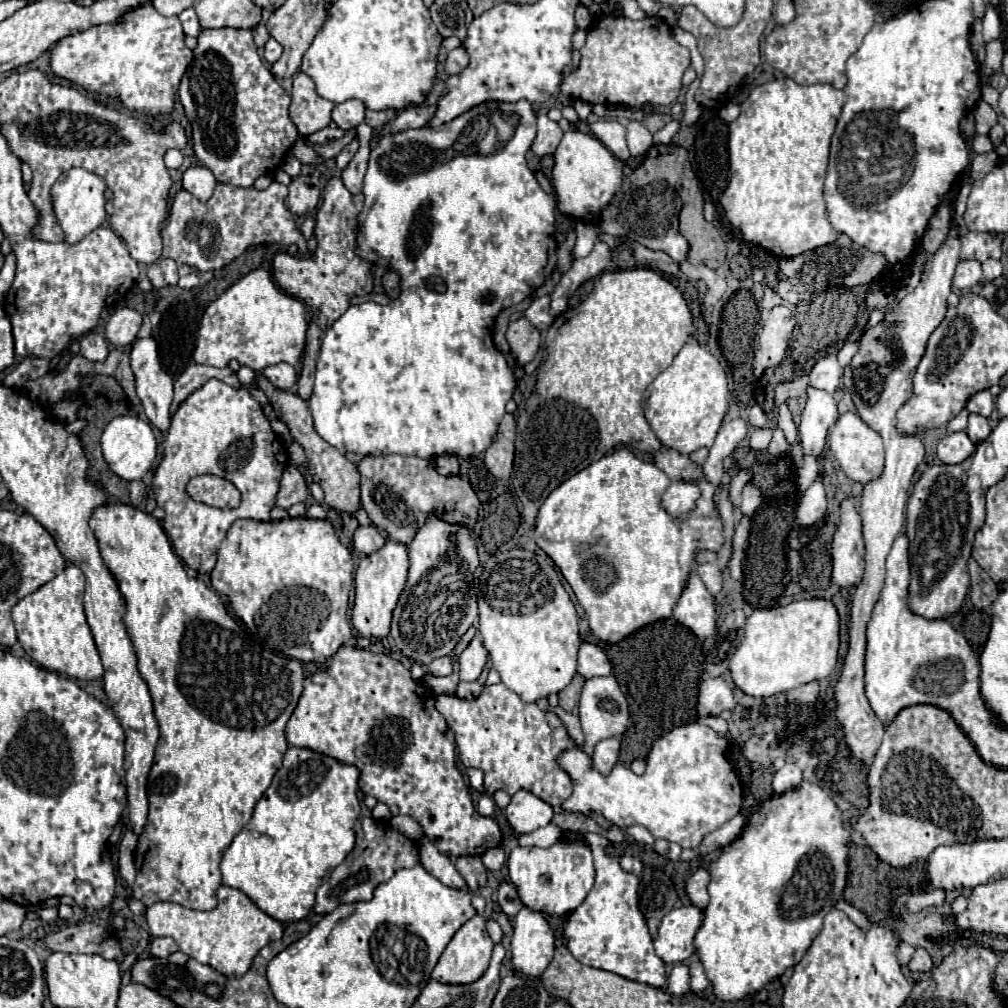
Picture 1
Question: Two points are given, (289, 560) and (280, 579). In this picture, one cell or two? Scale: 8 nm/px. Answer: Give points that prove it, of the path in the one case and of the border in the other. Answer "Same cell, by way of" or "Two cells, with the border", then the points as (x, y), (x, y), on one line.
Same cell, by way of (276, 575)

